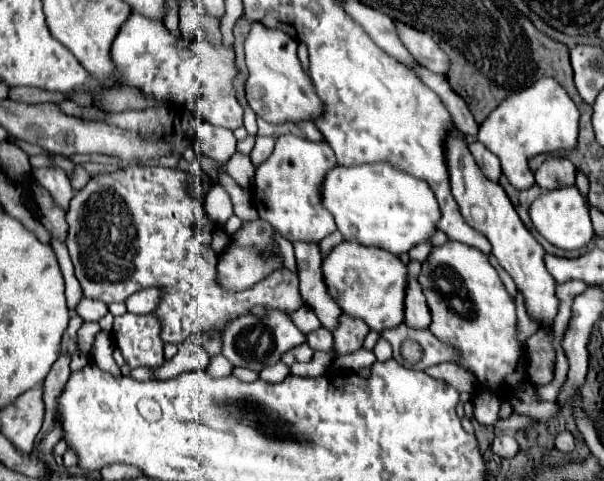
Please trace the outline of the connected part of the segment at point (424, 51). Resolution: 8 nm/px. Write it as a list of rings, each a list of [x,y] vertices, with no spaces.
[[[393,21],[393,23],[397,25],[397,35],[401,37],[403,45],[423,67],[439,75],[447,73],[449,57],[445,57],[445,53],[439,49],[433,37],[429,37],[429,33],[421,33],[411,25],[401,25],[401,21]]]

